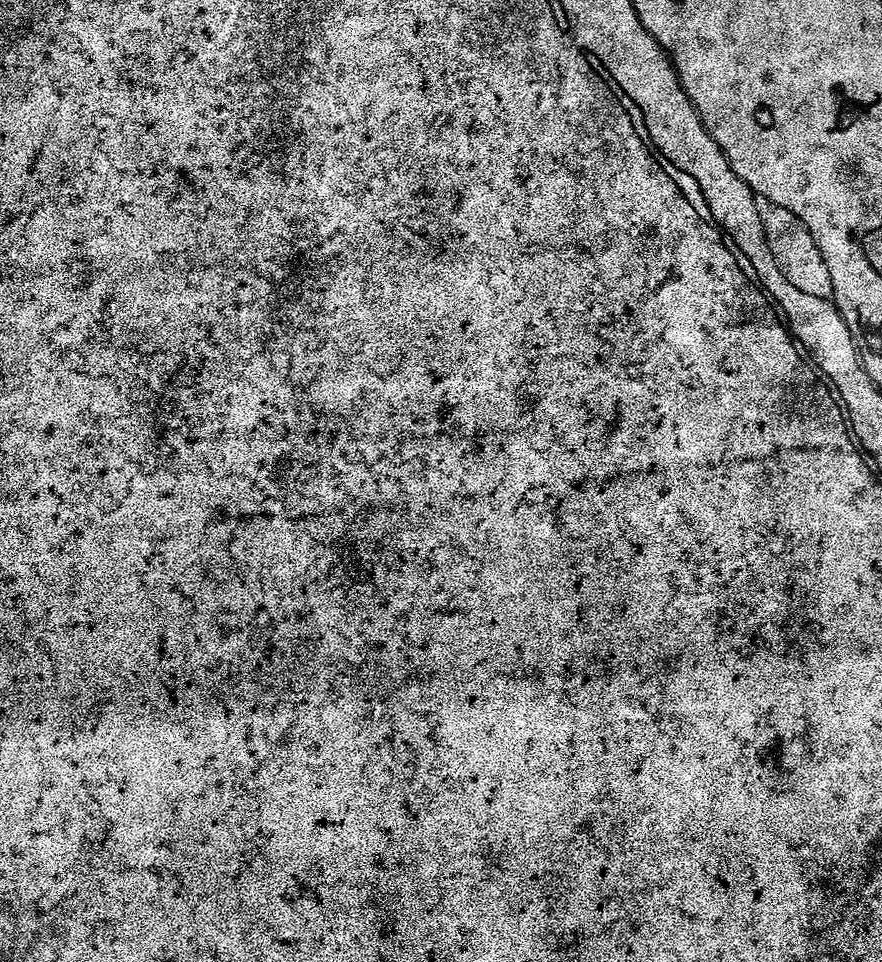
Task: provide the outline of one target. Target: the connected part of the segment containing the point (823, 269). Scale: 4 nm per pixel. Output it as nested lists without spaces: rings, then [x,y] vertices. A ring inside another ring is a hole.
[[[768,200],[760,202],[762,214],[757,215],[760,229],[764,235],[765,247],[773,255],[773,263],[777,271],[785,277],[787,283],[793,283],[798,290],[805,291],[805,295],[813,295],[814,298],[831,300],[836,303],[836,283],[832,278],[832,268],[822,258],[818,247],[819,239],[817,231],[811,227],[804,217],[792,212],[792,210],[780,210]]]

